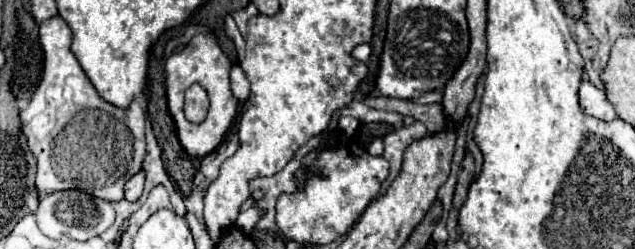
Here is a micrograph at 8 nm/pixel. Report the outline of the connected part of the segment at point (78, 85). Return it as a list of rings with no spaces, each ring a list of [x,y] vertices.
[[[53,16],[39,24],[39,40],[45,52],[43,78],[29,106],[21,112],[21,130],[27,138],[31,154],[37,160],[37,190],[47,194],[55,190],[77,188],[109,202],[123,200],[125,182],[135,172],[139,172],[145,158],[145,110],[139,106],[139,102],[133,102],[127,110],[105,102],[71,52],[71,36],[71,28],[61,16]]]

